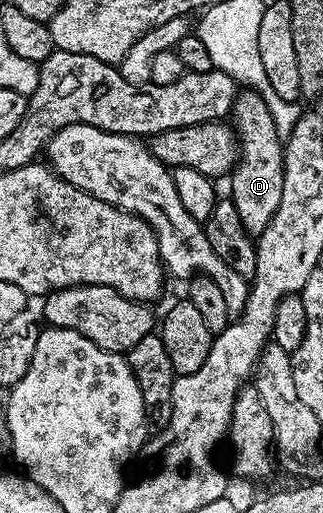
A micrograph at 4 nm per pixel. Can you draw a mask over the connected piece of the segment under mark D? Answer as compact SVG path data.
M240 91L232 105L230 124L236 130L236 140L240 143L240 160L230 174L232 193L230 200L238 207L242 227L253 235L266 231L274 211L282 203L284 186L285 142L278 137L274 118L260 95L255 91Z

